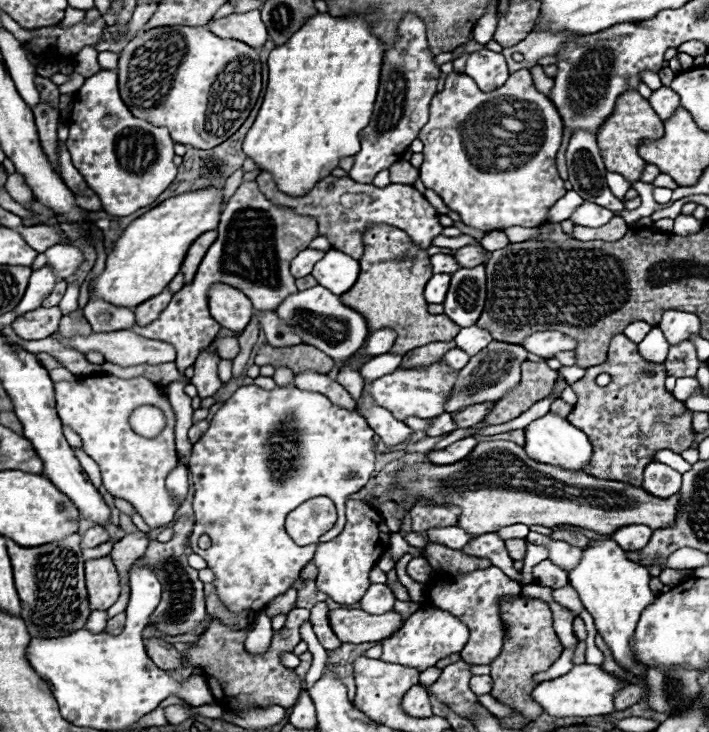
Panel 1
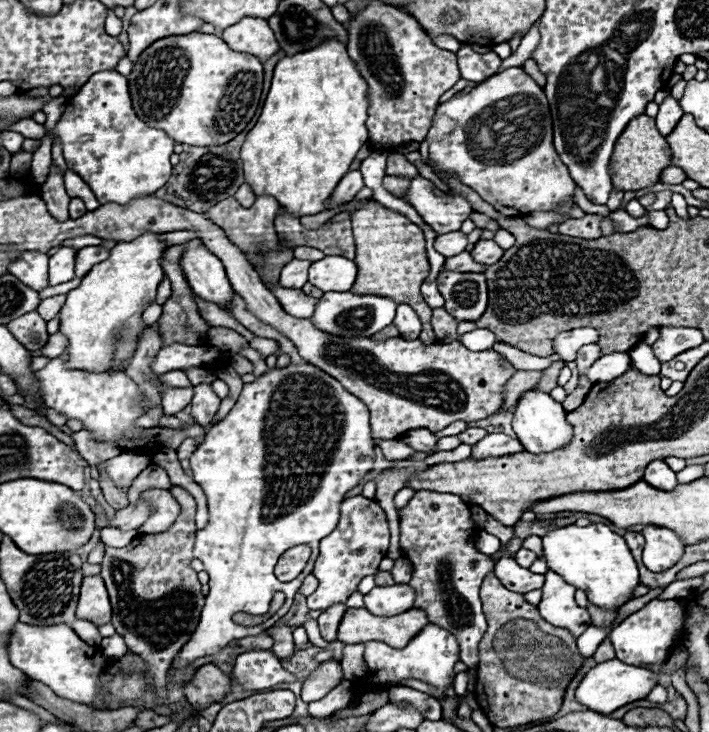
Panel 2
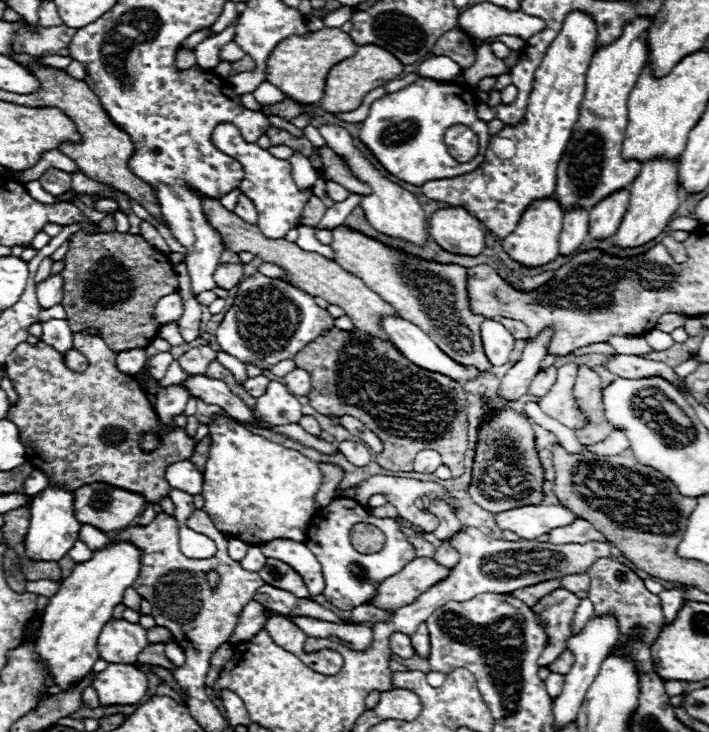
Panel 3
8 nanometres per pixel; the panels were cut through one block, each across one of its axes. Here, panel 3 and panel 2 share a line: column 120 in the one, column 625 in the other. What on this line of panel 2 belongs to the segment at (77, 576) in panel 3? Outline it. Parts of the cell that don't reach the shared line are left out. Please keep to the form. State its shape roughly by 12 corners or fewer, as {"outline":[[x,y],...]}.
{"outline":[[606,524],[542,536],[550,570],[618,608],[638,568]]}

